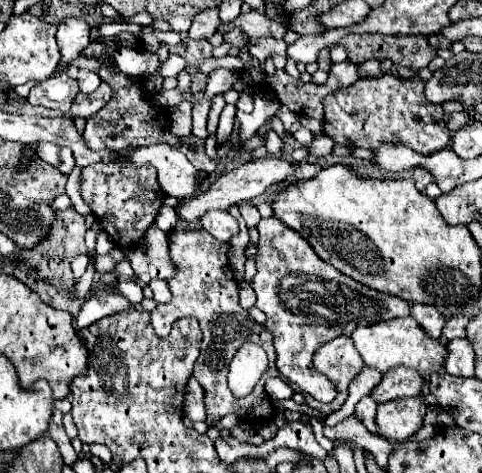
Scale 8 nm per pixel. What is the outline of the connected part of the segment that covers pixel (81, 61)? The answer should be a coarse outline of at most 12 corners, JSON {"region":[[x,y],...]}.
{"region":[[79,56],[72,66],[99,72],[101,62],[97,58]]}

